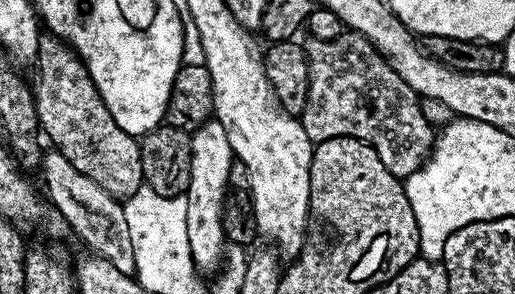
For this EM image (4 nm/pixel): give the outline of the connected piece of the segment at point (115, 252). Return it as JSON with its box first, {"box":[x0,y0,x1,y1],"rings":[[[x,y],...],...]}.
{"box":[40,149,135,276],"rings":[[[49,149],[41,157],[40,174],[44,178],[47,199],[60,218],[90,248],[95,255],[103,257],[127,276],[135,275],[134,246],[123,203],[116,200],[92,178],[74,169],[73,164],[56,149]]]}

